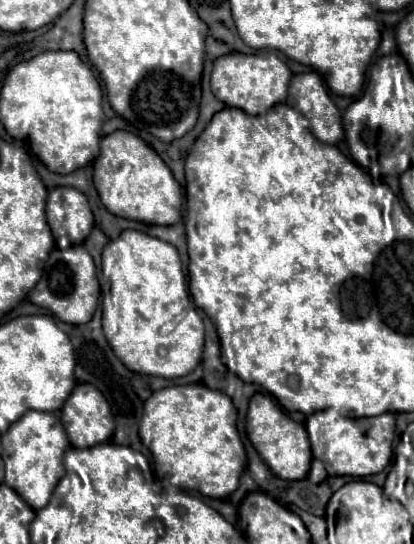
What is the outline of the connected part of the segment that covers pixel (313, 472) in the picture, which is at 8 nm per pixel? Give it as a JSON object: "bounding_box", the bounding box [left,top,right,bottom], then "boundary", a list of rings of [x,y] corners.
{"bounding_box":[308,459,326,483],"boundary":[[[314,459],[312,461],[312,467],[310,467],[310,473],[308,473],[308,479],[312,481],[312,483],[322,483],[324,479],[326,479],[326,467],[324,467],[324,463],[322,461],[318,461],[318,459]]]}

